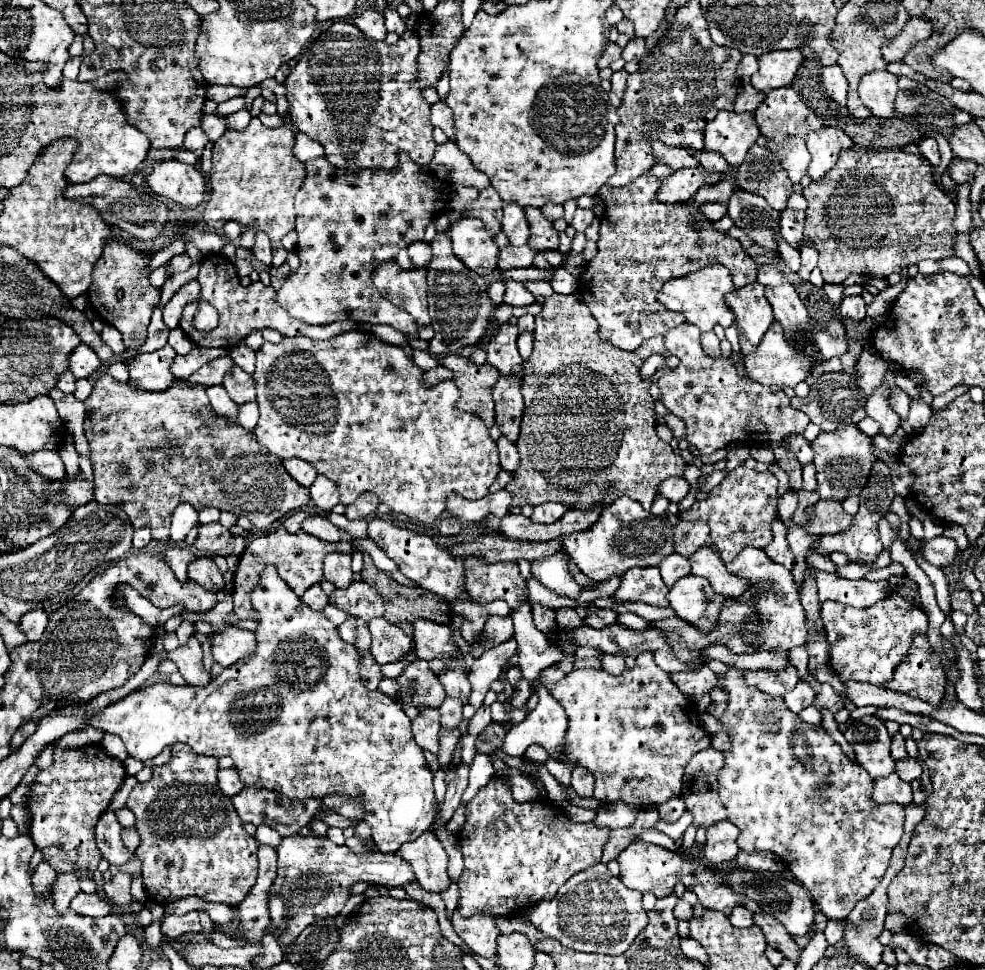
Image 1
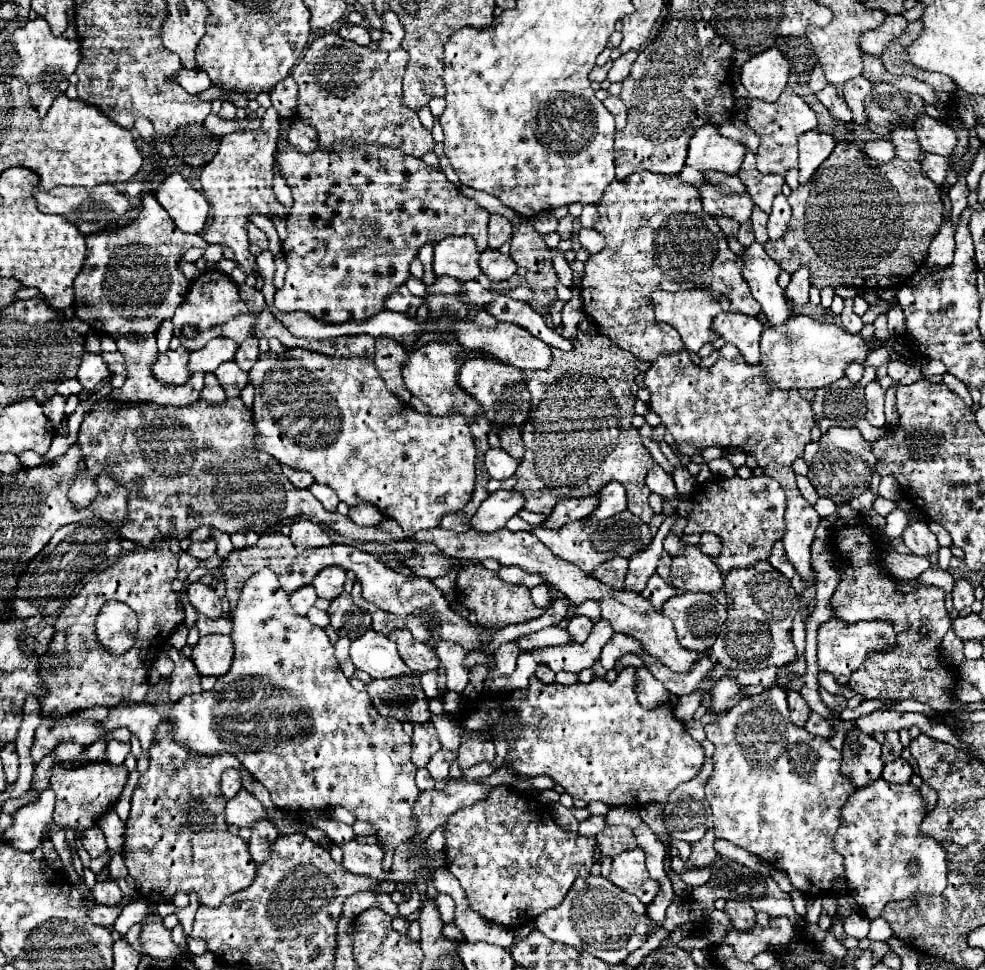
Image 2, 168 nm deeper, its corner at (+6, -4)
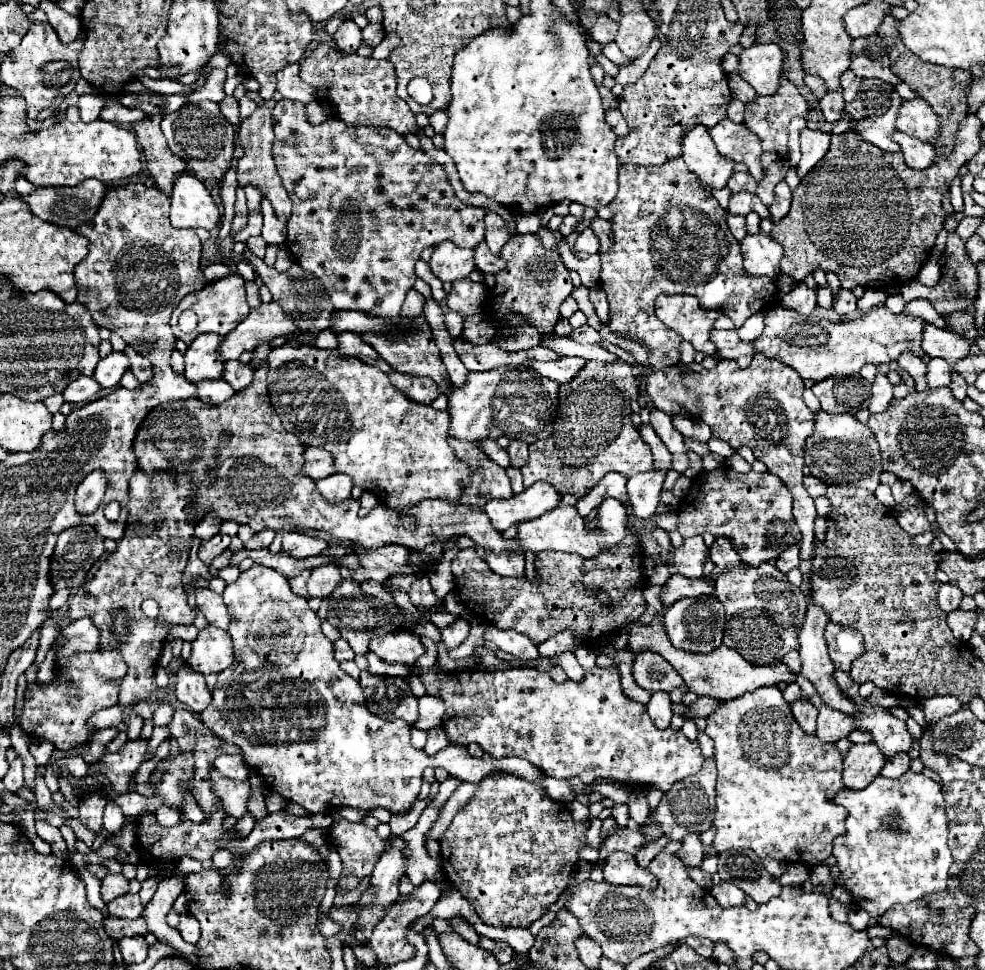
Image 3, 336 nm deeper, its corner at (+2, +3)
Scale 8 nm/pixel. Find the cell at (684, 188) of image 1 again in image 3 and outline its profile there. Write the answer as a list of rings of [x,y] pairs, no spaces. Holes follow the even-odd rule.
[[[735,193],[729,199],[729,213],[733,213],[733,215],[747,215],[749,211],[755,211],[761,219],[769,217],[769,209],[753,193]]]

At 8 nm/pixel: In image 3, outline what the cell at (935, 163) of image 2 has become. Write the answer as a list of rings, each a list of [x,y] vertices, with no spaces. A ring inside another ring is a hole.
[[[893,133],[893,141],[899,143],[901,153],[905,155],[905,163],[911,169],[927,169],[937,157],[931,143],[919,141],[915,137],[907,137],[905,133]]]

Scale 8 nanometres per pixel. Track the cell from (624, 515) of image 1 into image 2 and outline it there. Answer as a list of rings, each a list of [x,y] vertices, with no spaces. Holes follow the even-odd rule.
[[[623,510],[607,520],[601,520],[593,526],[589,524],[581,524],[581,522],[571,522],[571,524],[565,524],[561,528],[543,528],[543,526],[533,526],[531,532],[553,552],[557,554],[559,558],[567,560],[567,562],[573,562],[577,564],[585,574],[593,572],[595,566],[599,566],[601,562],[609,560],[609,558],[615,558],[615,556],[621,556],[621,558],[631,558],[633,554],[639,552],[641,546],[649,546],[653,536],[651,536],[651,528],[649,524],[641,522],[633,512],[629,510]]]

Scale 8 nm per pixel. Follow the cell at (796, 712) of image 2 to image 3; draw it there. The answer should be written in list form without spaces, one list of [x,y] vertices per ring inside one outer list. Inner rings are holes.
[[[799,699],[797,703],[791,705],[791,711],[795,715],[795,721],[799,723],[801,729],[805,729],[805,733],[815,735],[815,723],[817,723],[817,709],[807,701],[807,699]]]

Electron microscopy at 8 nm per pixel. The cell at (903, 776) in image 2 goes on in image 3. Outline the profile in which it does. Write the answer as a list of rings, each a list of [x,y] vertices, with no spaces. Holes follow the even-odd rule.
[[[897,753],[891,759],[887,759],[885,767],[881,769],[881,775],[889,777],[889,779],[899,779],[909,769],[909,761],[911,759],[907,753]]]

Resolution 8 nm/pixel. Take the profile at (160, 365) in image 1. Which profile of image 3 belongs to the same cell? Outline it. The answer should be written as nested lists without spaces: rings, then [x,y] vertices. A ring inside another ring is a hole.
[[[205,333],[189,345],[185,353],[185,377],[191,383],[223,377],[225,361],[219,357],[219,341],[223,341],[223,335]]]

